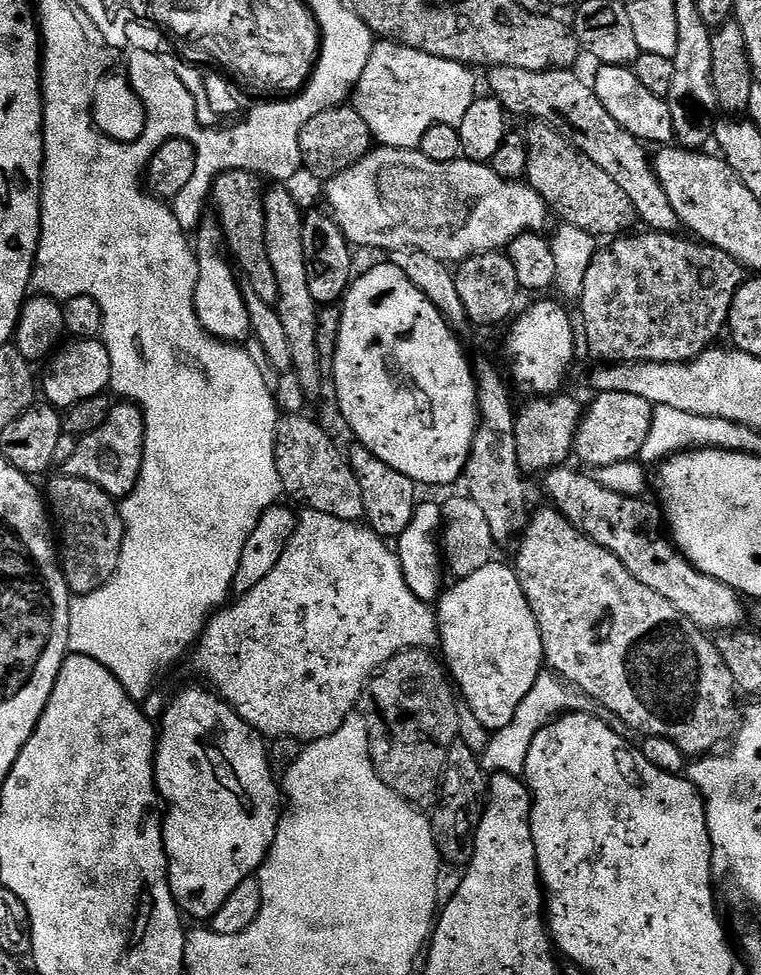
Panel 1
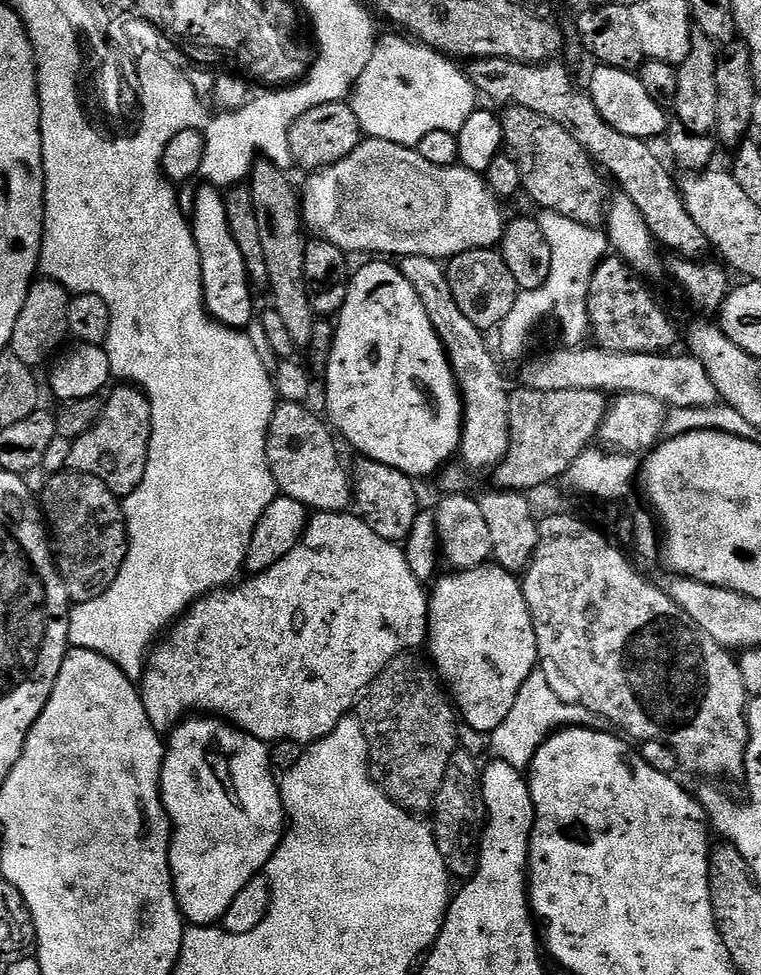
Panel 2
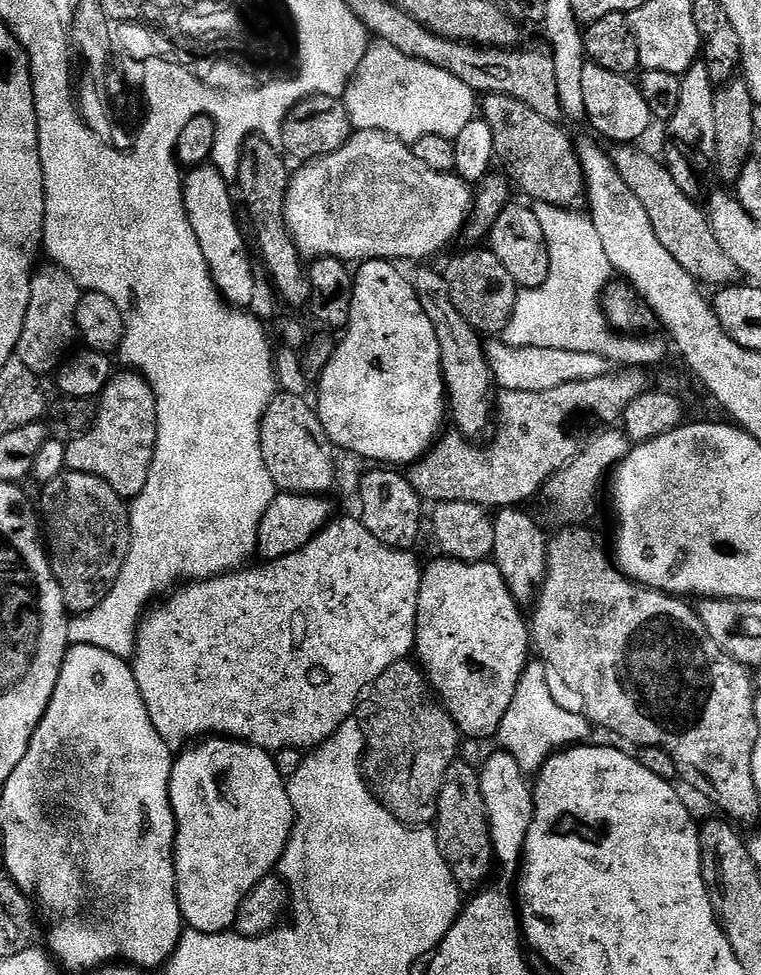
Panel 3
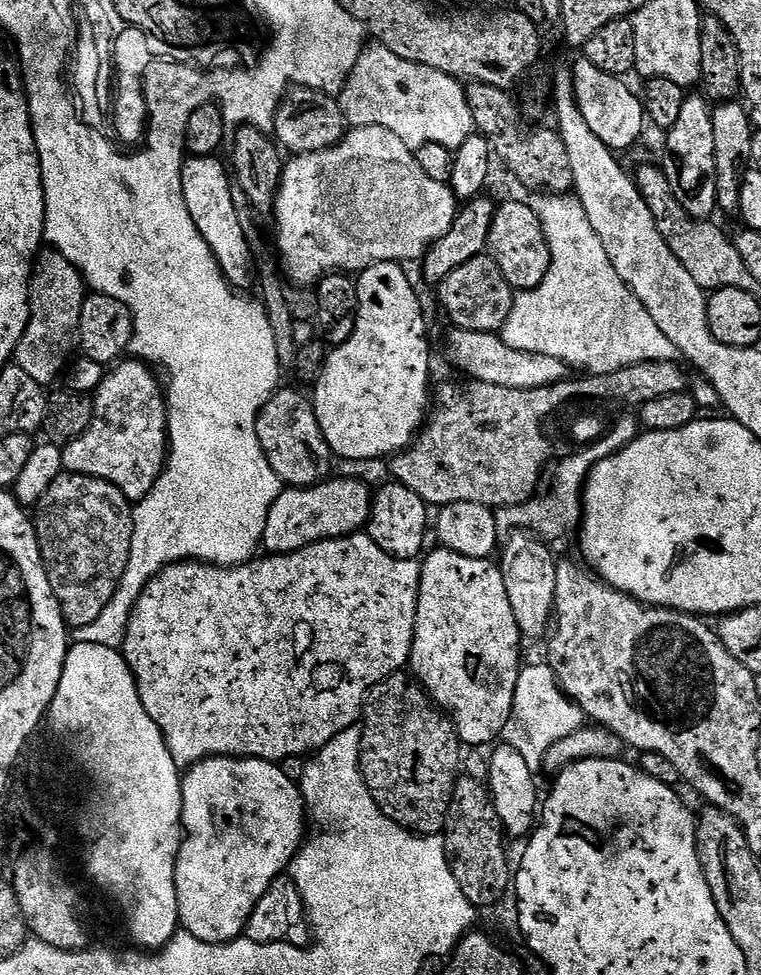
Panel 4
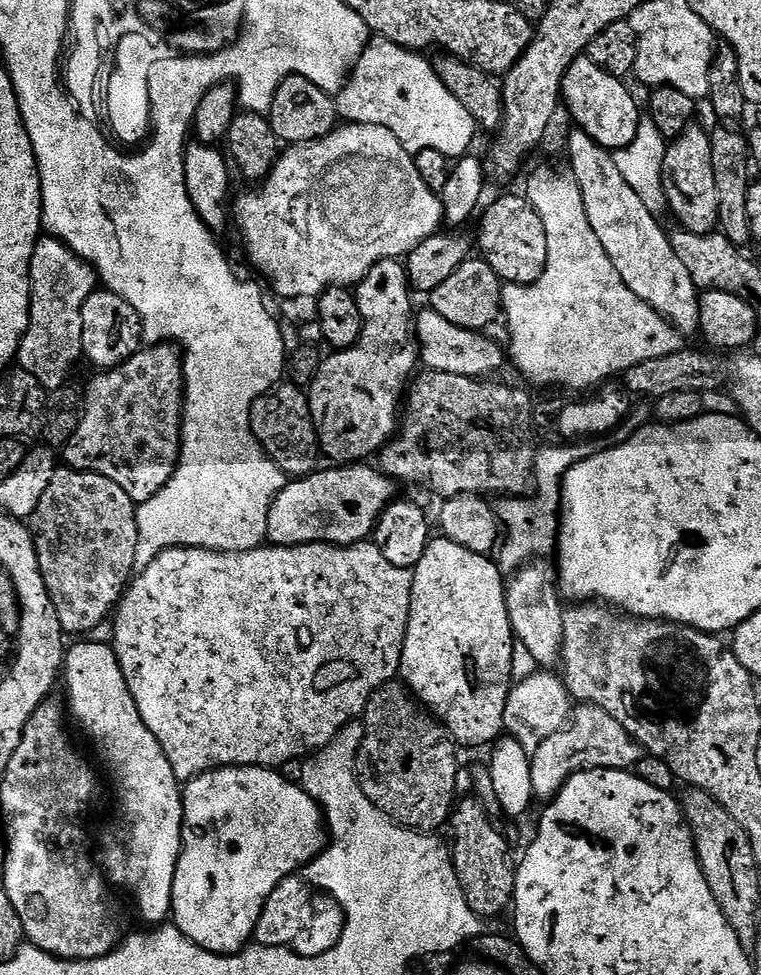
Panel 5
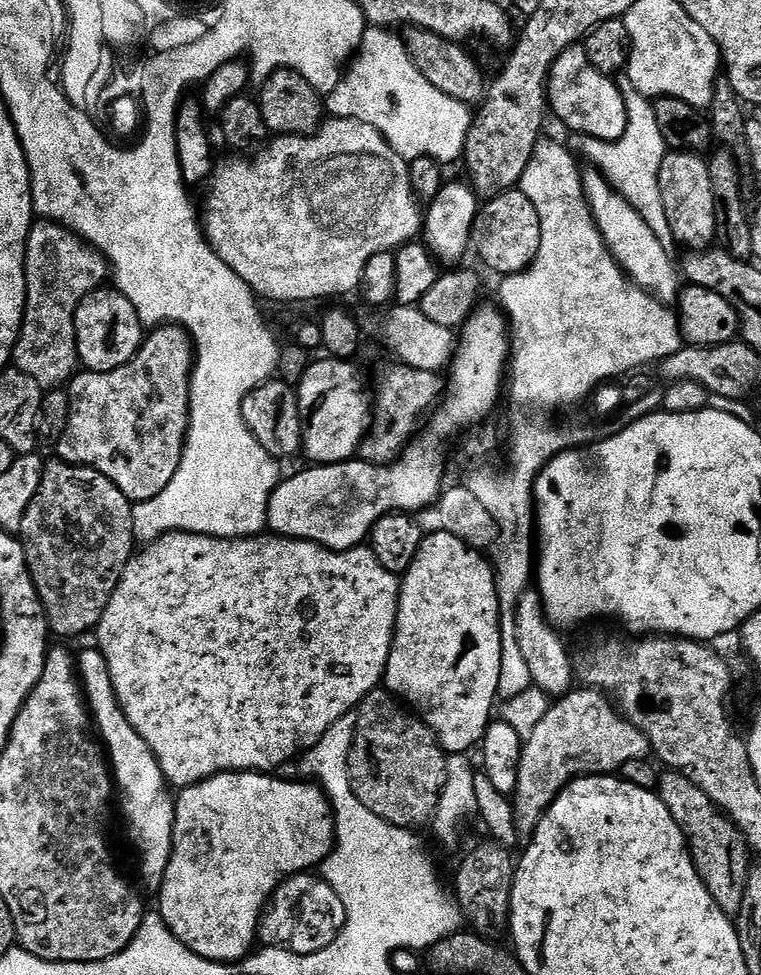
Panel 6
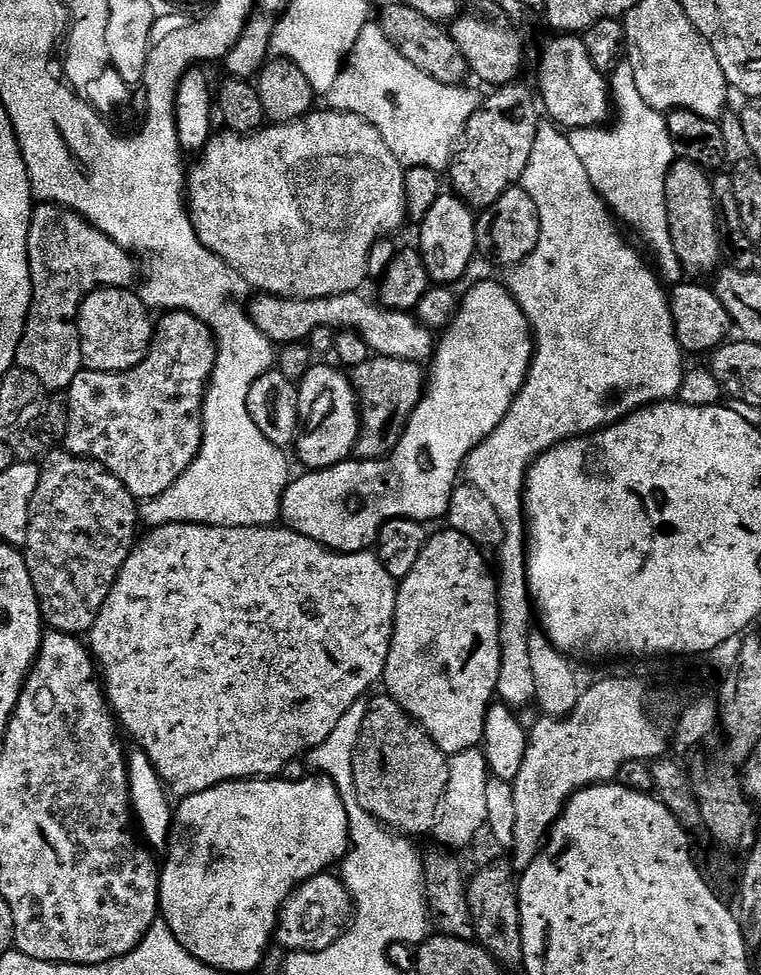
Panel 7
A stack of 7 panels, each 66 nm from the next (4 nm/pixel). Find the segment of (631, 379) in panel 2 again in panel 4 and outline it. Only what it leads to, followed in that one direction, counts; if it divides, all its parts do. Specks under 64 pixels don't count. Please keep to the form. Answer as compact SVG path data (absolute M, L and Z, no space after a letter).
M453 331L448 340L448 356L456 368L461 368L472 380L481 380L494 386L510 386L514 390L534 390L542 386L554 386L569 379L567 364L558 358L546 358L544 354L530 354L506 346L503 335L494 332Z

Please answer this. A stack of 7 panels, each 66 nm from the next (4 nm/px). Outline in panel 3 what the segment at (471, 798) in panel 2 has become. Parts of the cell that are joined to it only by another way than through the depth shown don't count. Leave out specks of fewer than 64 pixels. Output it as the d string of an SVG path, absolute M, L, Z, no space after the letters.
M457 758L450 770L446 770L440 801L436 807L434 831L438 850L442 850L442 858L454 882L468 894L483 889L486 884L484 879L491 874L494 865L488 811L480 785L480 773L475 767L472 769L464 758Z

